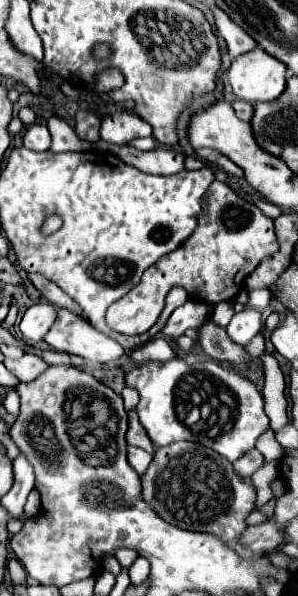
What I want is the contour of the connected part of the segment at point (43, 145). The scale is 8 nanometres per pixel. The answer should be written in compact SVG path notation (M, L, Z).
M29 125L23 137L23 145L31 151L47 151L51 147L51 135L45 125Z

